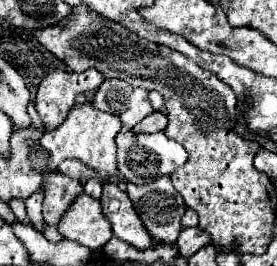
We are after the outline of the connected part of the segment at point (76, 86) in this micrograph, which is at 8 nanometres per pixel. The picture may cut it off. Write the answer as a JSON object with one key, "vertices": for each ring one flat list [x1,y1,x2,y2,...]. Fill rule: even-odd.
{"vertices":[[54,68,38,86,36,110,46,124,46,130,54,130,66,118,66,112,74,106,76,94,94,92,104,82,102,72,88,68,82,74]]}

